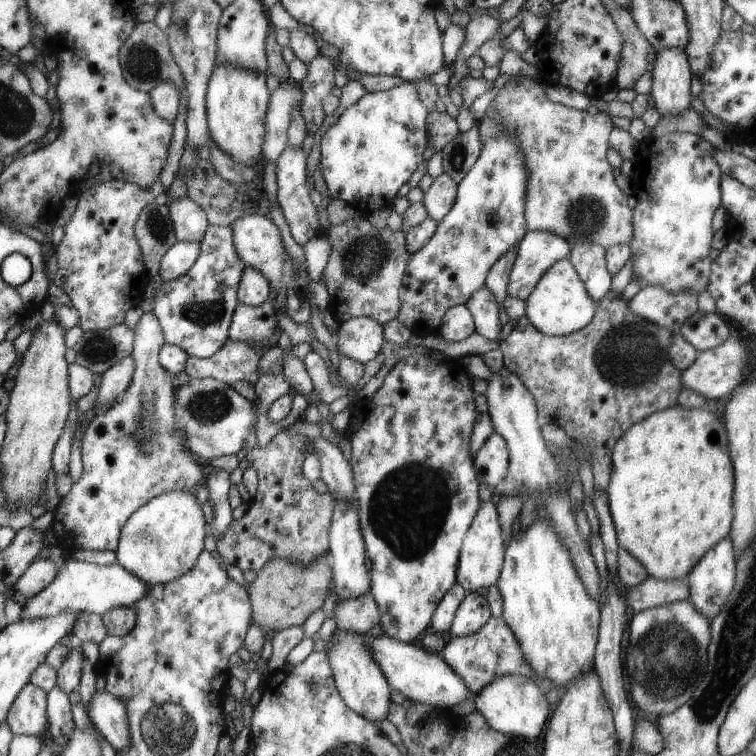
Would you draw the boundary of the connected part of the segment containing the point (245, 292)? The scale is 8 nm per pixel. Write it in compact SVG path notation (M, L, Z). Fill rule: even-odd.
M248 265L245 267L245 272L242 272L241 284L237 291L237 302L246 304L246 306L258 306L268 300L270 289L266 274Z

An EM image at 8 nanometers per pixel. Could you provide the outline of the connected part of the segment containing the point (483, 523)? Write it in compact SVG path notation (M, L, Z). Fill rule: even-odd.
M481 502L481 508L476 513L472 526L468 528L462 543L462 564L458 564L458 584L469 593L482 586L496 585L500 570L504 566L504 538L498 522L498 510L492 502Z

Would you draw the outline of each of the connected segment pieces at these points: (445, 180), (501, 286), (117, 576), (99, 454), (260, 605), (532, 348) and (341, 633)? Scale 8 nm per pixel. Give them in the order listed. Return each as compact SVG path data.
M442 173L433 179L430 188L426 190L423 203L428 211L428 216L434 218L436 222L440 222L456 202L457 183L454 178Z
M519 246L512 248L512 250L506 252L505 255L502 255L490 268L488 276L485 279L486 288L488 288L488 290L494 294L494 298L498 300L499 318L503 325L510 321L506 310L502 308L502 302L504 302L504 298L507 298L509 294L508 280L512 265L516 262L518 247Z
M70 558L59 568L56 578L36 594L26 600L22 607L20 620L36 620L36 618L52 618L61 612L90 612L104 614L110 608L132 606L134 602L144 598L150 592L150 584L134 576L132 572L122 568L118 563L97 565Z
M144 312L134 329L132 356L134 358L134 374L130 388L109 409L97 412L89 422L82 437L83 472L78 482L74 482L70 492L61 498L53 512L53 522L50 526L56 541L65 552L71 554L80 548L86 550L116 551L118 540L121 538L122 527L130 516L150 500L163 492L185 490L196 493L198 482L204 478L204 470L182 440L182 434L176 428L174 420L174 402L176 402L176 386L172 376L161 365L160 352L165 346L164 329L155 312Z
M320 556L316 562L312 562L312 566L300 566L300 564L294 564L290 560L284 560L283 558L273 558L257 571L256 579L248 584L247 591L250 592L250 600L252 601L252 622L256 626L262 628L264 638L268 636L268 632L272 631L274 634L277 631L290 628L292 626L302 626L304 620L308 618L310 612L316 612L324 604L326 600L326 594L330 590L330 580L333 577L333 568L328 566L326 562L326 556Z
M608 291L597 302L597 314L581 330L564 336L550 336L540 332L523 316L514 323L514 328L499 341L503 354L503 366L511 370L530 390L539 414L538 422L556 423L575 442L582 442L592 450L592 472L595 490L607 492L610 474L613 472L612 454L618 439L634 424L644 420L653 412L677 405L681 396L682 371L670 360L670 342L673 332L630 310L628 300L622 294Z
M336 629L333 634L334 644L328 654L338 692L341 693L346 704L360 716L365 716L366 720L377 723L386 720L390 708L390 686L385 673L370 652L370 638L362 634L354 634L350 630Z

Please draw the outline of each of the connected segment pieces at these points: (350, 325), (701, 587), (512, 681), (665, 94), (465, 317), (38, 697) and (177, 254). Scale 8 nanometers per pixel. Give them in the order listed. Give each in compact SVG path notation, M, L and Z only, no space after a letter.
M359 316L343 321L337 330L338 354L366 364L381 354L386 326L368 316Z
M730 535L726 536L716 547L710 548L706 554L700 559L700 562L694 566L689 572L685 581L690 589L688 600L698 609L700 614L704 614L708 620L712 620L714 616L718 616L718 612L725 606L726 600L733 592L733 586L736 582L737 556L734 552L734 544Z
M504 674L482 688L482 691L476 693L475 708L489 721L490 728L522 736L530 742L536 742L550 716L548 700L544 692L538 688L538 683L528 676L518 674Z
M661 48L652 68L652 100L661 116L692 108L690 62L683 48Z
M459 304L449 308L438 334L448 342L459 342L474 334L476 330L473 312L470 312L465 304Z
M34 684L22 688L7 719L14 735L41 735L49 728L48 693Z
M178 242L162 257L159 274L162 280L174 280L194 266L201 242Z

